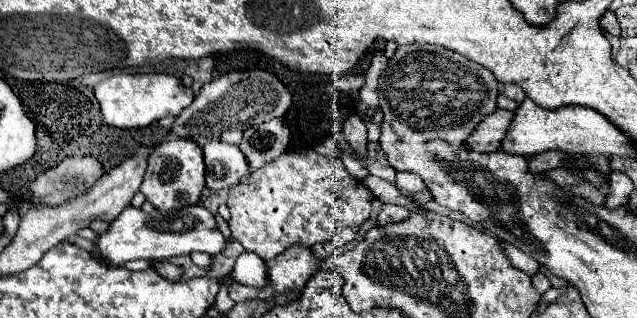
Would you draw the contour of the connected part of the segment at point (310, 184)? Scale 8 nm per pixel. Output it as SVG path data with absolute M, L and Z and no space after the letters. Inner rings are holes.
M314 149L284 151L280 157L266 161L260 169L230 189L228 209L232 219L228 225L232 237L242 243L246 251L260 255L264 261L270 261L292 245L312 247L316 243L334 243L336 247L342 247L350 243L356 237L360 225L372 213L372 199L372 191L346 171L340 157L324 157Z

